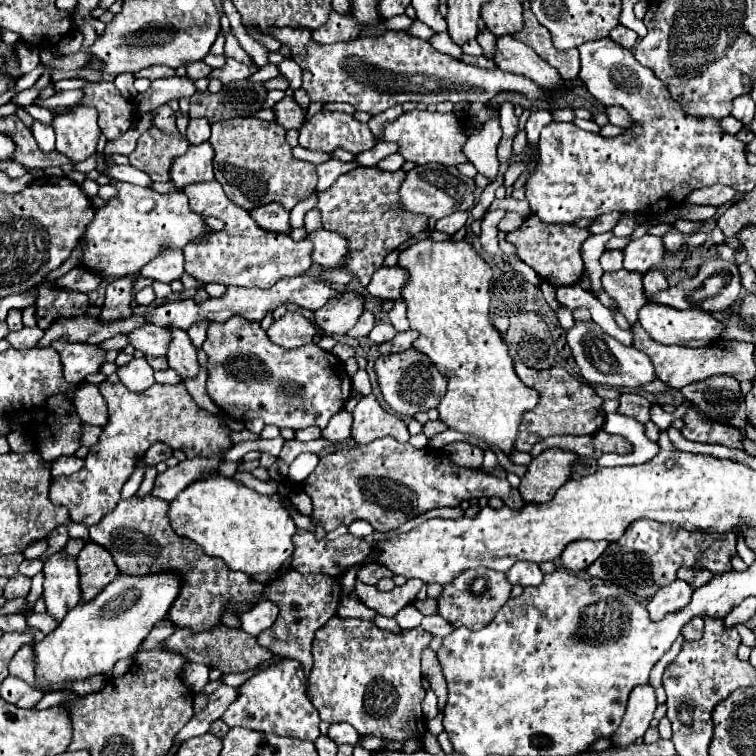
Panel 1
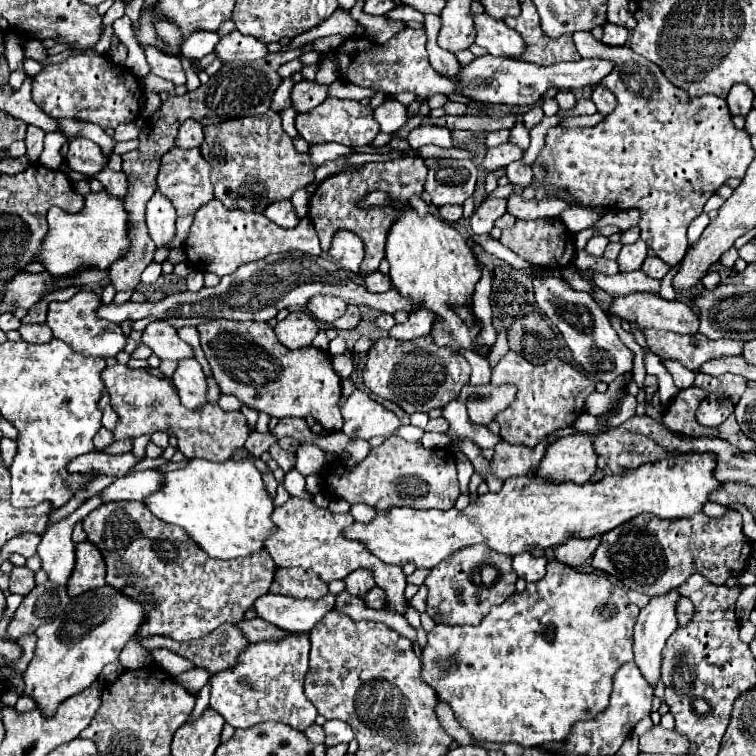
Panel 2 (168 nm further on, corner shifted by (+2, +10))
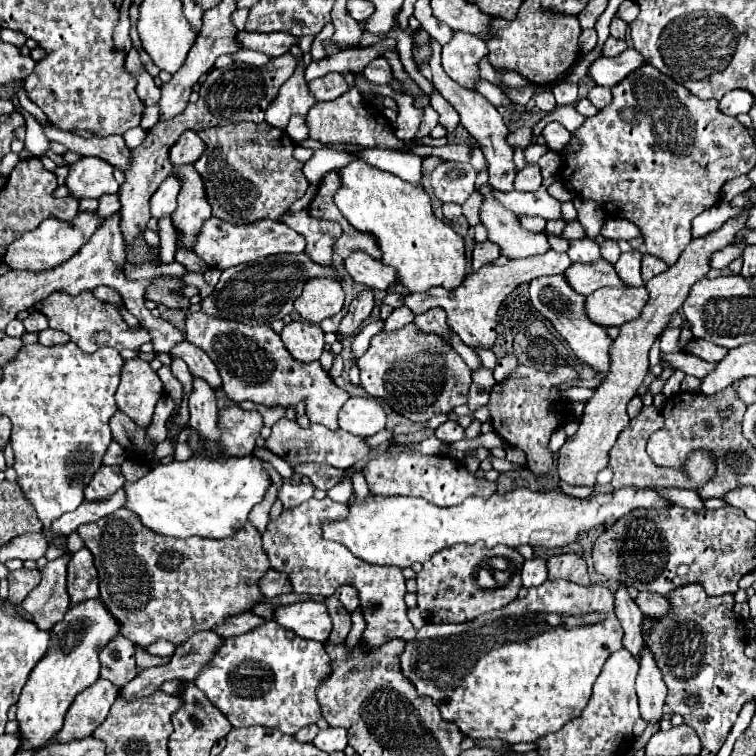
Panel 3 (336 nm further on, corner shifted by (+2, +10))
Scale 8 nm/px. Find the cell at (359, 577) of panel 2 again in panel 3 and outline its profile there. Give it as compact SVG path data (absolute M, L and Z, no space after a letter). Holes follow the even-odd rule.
M341 586L341 588L337 588L335 598L345 606L345 610L347 610L349 614L353 614L353 612L359 608L357 592L355 592L355 588L353 588L353 586Z

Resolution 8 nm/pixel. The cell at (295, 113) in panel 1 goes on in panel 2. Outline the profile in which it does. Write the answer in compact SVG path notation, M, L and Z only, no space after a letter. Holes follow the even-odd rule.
M297 82L291 90L291 102L295 112L309 112L319 106L327 98L327 86L319 86L315 82Z

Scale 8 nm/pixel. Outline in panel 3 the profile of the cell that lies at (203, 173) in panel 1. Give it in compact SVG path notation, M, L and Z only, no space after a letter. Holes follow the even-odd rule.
M193 164L185 168L175 168L175 172L179 176L185 176L185 188L181 188L179 206L171 214L171 220L173 220L175 230L179 230L181 234L179 236L181 248L193 250L203 222L211 218L211 208L205 200L201 176L197 176Z

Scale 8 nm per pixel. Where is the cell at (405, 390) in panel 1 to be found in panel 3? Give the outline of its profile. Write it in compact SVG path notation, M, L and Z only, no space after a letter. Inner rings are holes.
M415 324L373 336L369 350L357 360L357 366L365 392L381 398L411 422L425 422L435 414L449 414L455 406L467 404L471 386L469 366L441 336L425 334Z

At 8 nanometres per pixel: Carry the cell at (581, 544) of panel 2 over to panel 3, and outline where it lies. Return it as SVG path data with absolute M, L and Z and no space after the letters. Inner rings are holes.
M561 554L561 556L549 558L547 570L549 570L549 580L569 580L569 582L575 582L579 586L593 584L589 580L585 560L577 554Z

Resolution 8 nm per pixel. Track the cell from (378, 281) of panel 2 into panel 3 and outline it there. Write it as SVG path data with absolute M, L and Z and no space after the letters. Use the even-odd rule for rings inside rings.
M371 290L361 292L361 294L351 302L349 312L345 314L345 318L343 318L341 324L339 324L341 340L353 336L353 334L359 330L359 326L363 324L363 320L371 314L373 306L375 306L375 298L373 298L373 292L371 292Z

